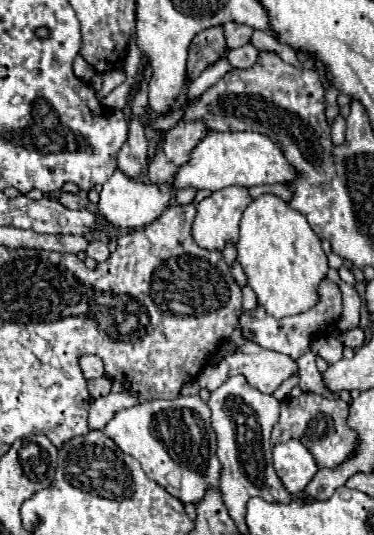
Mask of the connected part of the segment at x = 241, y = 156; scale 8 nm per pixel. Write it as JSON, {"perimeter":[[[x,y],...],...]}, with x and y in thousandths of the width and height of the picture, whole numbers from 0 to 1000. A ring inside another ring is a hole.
{"perimeter":[[[561,247],[551,258],[519,277],[513,295],[492,307],[471,333],[465,351],[513,348],[524,355],[594,355],[604,348],[695,348],[695,344],[743,344],[743,340],[786,340],[797,333],[797,318],[765,303],[749,273],[722,262],[711,250],[690,247]]]}

